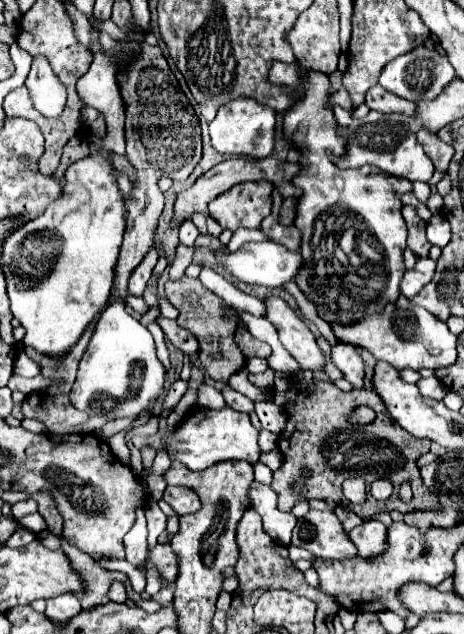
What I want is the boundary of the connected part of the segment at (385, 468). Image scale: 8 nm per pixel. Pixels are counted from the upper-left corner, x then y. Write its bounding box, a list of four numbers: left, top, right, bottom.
[271,380,429,518]

